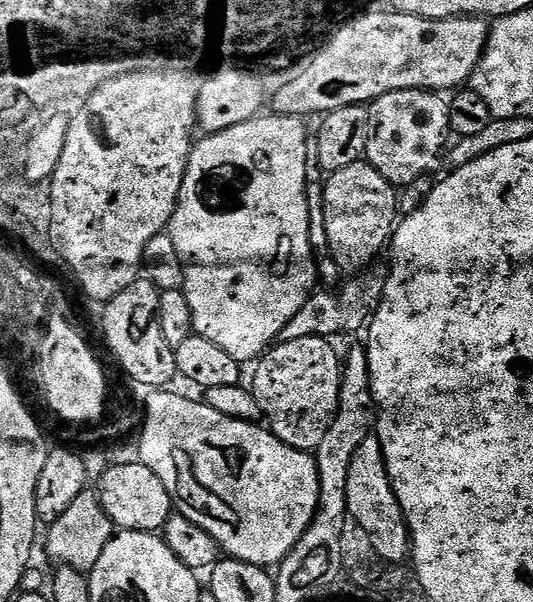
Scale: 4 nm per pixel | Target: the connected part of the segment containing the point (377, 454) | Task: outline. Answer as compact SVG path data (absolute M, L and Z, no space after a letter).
M376 436L363 440L359 452L355 452L355 460L351 460L351 473L347 476L347 508L348 517L352 521L354 518L369 533L369 542L382 558L382 563L405 564L410 561L409 525L389 479L381 439Z

